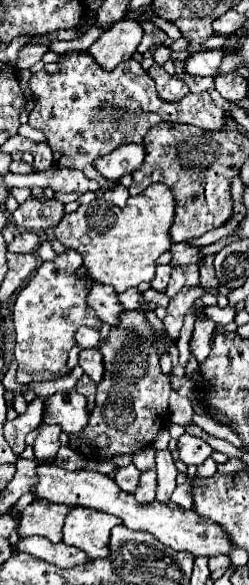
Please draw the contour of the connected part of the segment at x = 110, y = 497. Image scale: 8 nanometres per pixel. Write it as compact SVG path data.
M39 464L37 466L37 484L33 488L33 494L37 498L49 500L49 502L57 502L57 504L65 504L65 506L87 506L87 508L95 508L107 514L115 514L117 518L123 520L123 524L131 530L145 530L151 532L161 544L179 550L179 552L189 552L195 558L199 556L217 556L217 554L225 554L229 556L233 550L233 542L227 536L227 532L223 532L223 528L215 526L211 520L207 520L205 516L199 516L193 510L185 510L181 506L177 506L175 502L151 502L151 504L137 504L133 494L123 492L115 480L111 480L107 474L99 474L99 472L89 472L89 470L77 470L77 472L67 472L55 464Z

